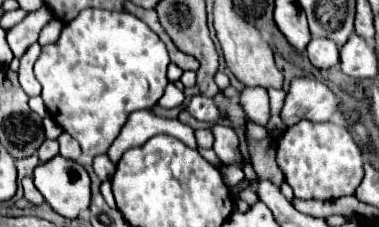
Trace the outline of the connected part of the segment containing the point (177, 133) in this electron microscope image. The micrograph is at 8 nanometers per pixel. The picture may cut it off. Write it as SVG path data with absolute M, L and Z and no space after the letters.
M141 109L141 111L135 111L135 113L129 115L129 119L127 119L125 127L121 129L119 137L109 147L107 157L111 159L111 163L117 165L121 155L127 149L139 147L155 135L171 135L171 137L183 141L187 147L193 147L193 149L197 147L195 137L193 137L193 129L189 125L183 125L179 119L157 117L151 109Z

